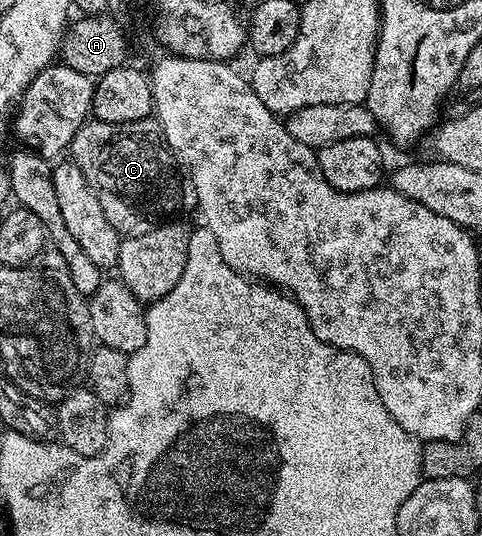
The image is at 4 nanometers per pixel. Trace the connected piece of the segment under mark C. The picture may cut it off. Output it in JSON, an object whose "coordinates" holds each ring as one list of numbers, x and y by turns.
{"coordinates":[[91,117,76,132,70,142,69,157,84,172,84,180,96,192,100,200,100,208,104,208,104,216,108,216,108,224,116,228,123,236,142,233,163,220,173,219,181,210,193,211,198,205,196,188,192,184,189,173,184,169,178,157,170,151,157,121,128,122,124,124,108,124,104,120]]}

